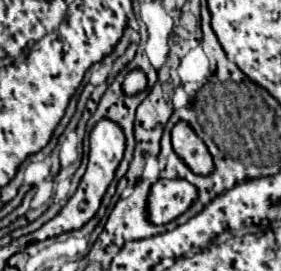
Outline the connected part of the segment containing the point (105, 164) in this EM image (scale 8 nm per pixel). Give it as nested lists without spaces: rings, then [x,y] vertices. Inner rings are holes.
[[[100,119],[96,123],[96,127],[92,129],[90,133],[90,153],[88,153],[88,169],[76,189],[76,193],[68,199],[68,203],[62,207],[62,211],[50,219],[48,223],[44,223],[36,233],[34,233],[34,239],[48,239],[48,237],[56,237],[60,233],[66,233],[66,231],[74,231],[74,229],[80,229],[82,225],[86,225],[96,213],[98,213],[98,207],[100,207],[100,201],[108,189],[108,185],[112,183],[114,179],[114,173],[122,161],[122,155],[124,155],[124,149],[126,149],[126,137],[124,137],[124,131],[118,123],[110,121],[110,119]]]

